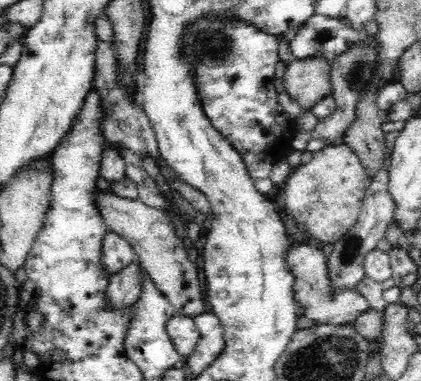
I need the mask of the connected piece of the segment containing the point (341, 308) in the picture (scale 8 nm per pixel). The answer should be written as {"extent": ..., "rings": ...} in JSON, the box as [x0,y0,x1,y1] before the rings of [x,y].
{"extent":[286,235,369,325],"rings":[[[289,235],[290,247],[286,255],[286,264],[294,274],[294,300],[298,308],[304,310],[304,316],[318,324],[344,325],[354,322],[362,312],[369,308],[368,301],[355,288],[335,291],[331,289],[326,267],[326,255],[322,249],[312,244],[295,242]]]}

